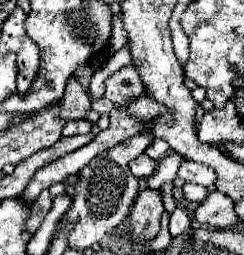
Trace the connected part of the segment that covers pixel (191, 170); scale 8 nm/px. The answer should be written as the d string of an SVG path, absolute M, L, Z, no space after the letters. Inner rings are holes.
M184 160L178 168L178 178L182 178L184 182L192 182L192 184L202 184L202 186L212 186L214 184L214 170L210 170L208 166L202 166L198 162L190 162Z

